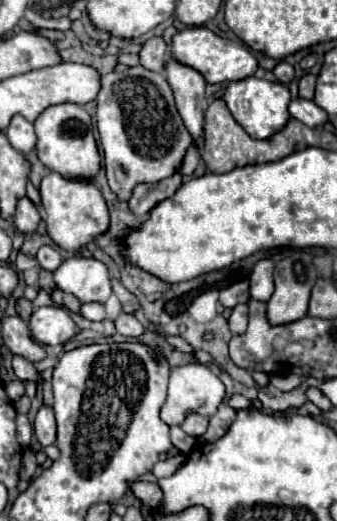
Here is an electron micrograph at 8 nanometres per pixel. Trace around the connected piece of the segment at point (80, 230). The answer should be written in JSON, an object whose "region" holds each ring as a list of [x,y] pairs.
{"region":[[[55,171],[41,179],[41,201],[47,213],[47,233],[49,237],[67,251],[77,251],[85,243],[93,241],[97,235],[105,233],[109,227],[109,213],[103,193],[95,181],[81,179],[81,177],[63,177]]]}

